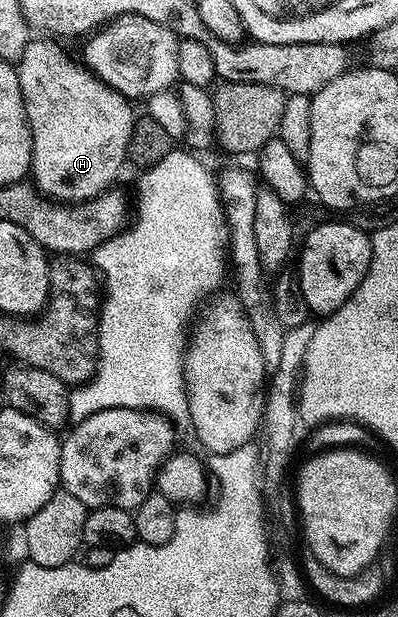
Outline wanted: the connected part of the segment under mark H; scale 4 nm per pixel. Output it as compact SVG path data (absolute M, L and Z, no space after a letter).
M53 38L30 39L16 70L33 139L32 183L43 197L72 206L94 200L116 185L113 183L120 178L121 167L127 164L135 111L129 97L119 94L116 87L106 81L97 79L80 63L77 65L57 44L60 43Z

